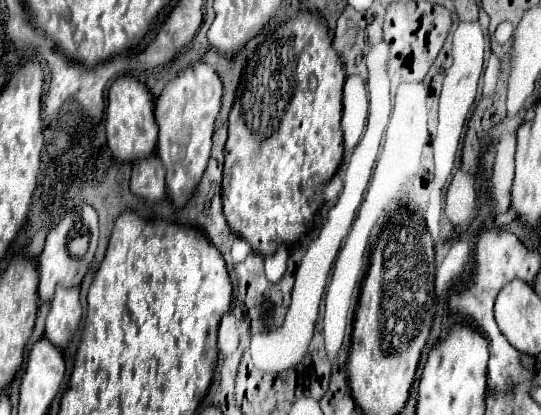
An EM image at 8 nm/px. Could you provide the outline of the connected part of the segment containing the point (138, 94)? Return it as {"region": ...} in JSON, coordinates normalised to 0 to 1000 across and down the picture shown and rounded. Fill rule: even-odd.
{"region":[[[220,186],[198,229],[198,263],[194,263],[194,316],[198,316],[198,349],[209,378],[224,388],[250,388],[275,378],[290,349],[290,296],[283,287],[283,239],[272,210],[253,195],[250,186]]]}

